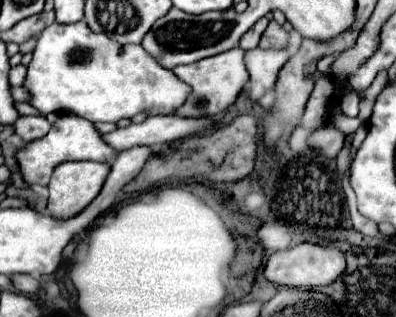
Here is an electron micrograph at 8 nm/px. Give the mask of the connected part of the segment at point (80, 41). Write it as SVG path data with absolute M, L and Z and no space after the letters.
M54 22L40 34L24 86L32 94L30 104L42 114L70 112L90 122L118 122L140 112L174 114L190 94L190 86L162 68L142 46L120 46L108 34L88 30L86 22Z

